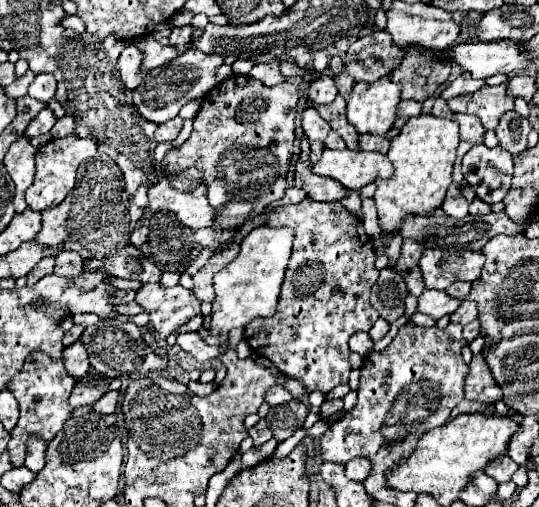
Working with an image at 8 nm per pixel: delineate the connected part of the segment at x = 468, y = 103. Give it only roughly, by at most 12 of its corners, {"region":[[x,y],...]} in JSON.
{"region":[[508,84],[482,86],[448,100],[454,112],[478,116],[494,130],[514,110]]}

